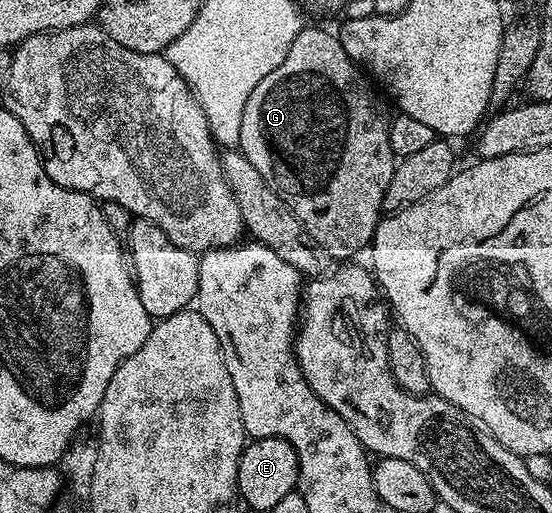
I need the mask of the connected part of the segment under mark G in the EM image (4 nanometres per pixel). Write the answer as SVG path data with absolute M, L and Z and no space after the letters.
M304 27L294 39L294 43L290 43L290 51L286 51L286 59L282 59L282 63L278 63L278 67L274 67L274 71L270 71L270 75L266 75L266 79L262 79L258 87L254 87L250 99L246 99L246 111L242 111L242 135L238 146L240 152L246 155L246 159L250 159L250 163L254 163L258 175L266 179L266 183L283 199L286 207L294 211L298 223L302 223L312 242L320 246L332 259L352 259L355 258L352 257L355 253L360 253L363 249L365 252L371 246L372 237L376 234L376 226L382 220L386 187L390 187L390 179L396 170L397 158L393 157L390 147L389 118L384 117L384 109L380 106L371 84L373 85L373 82L365 76L360 66L350 59L350 55L346 55L335 32L327 33L324 29Z

